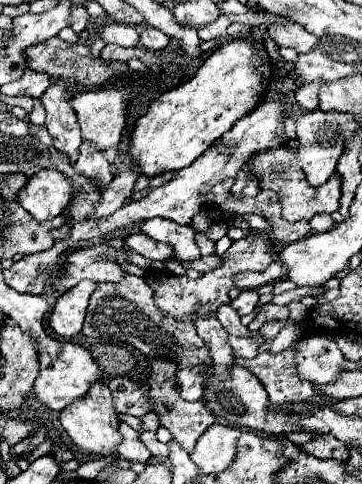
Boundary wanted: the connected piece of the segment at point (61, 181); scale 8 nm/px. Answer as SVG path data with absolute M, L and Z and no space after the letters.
M41 169L39 173L35 173L17 193L17 203L33 215L33 219L37 221L47 221L47 219L53 219L57 215L63 213L63 207L67 207L67 203L71 203L71 181L63 175L63 173L57 173L53 169Z

